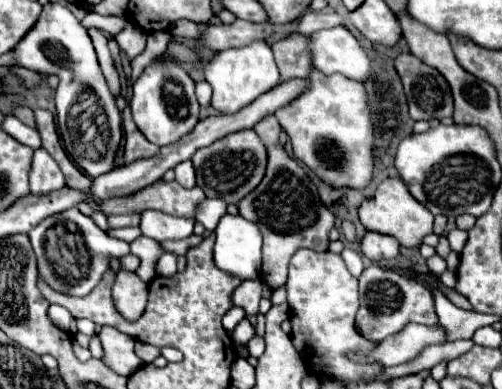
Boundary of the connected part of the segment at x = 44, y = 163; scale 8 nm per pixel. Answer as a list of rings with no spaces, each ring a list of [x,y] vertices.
[[[36,148],[32,158],[32,170],[30,170],[30,192],[40,196],[60,190],[64,186],[66,186],[64,174],[54,162],[54,158],[44,148]]]

